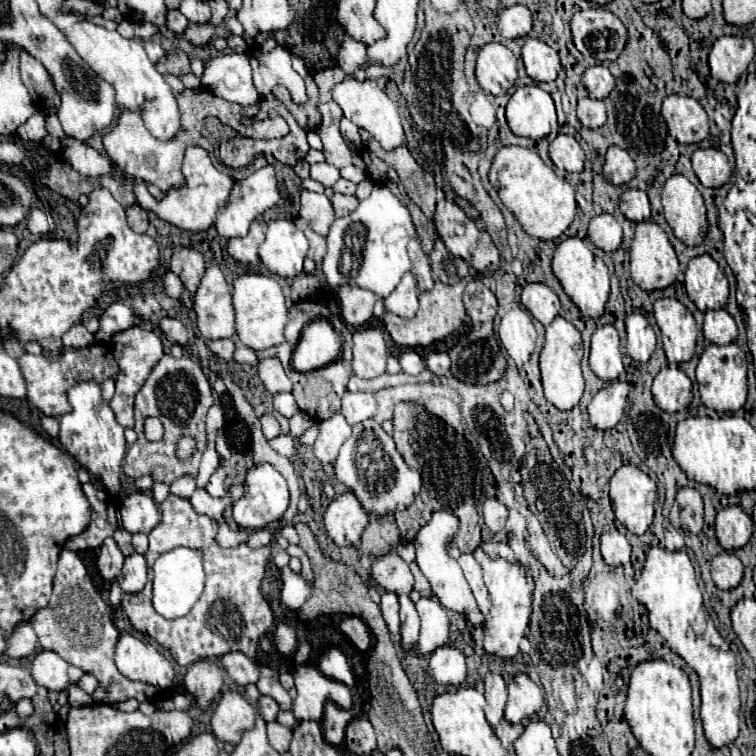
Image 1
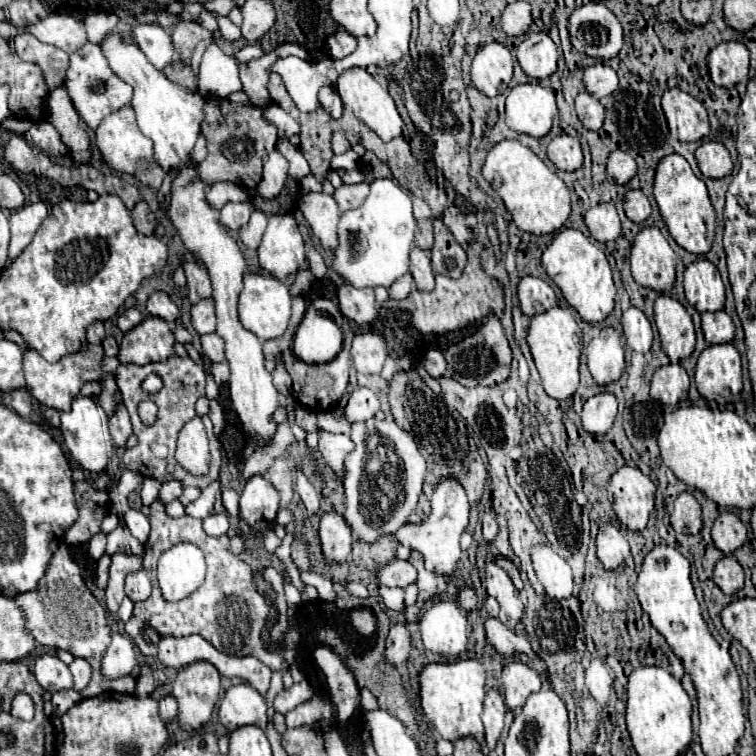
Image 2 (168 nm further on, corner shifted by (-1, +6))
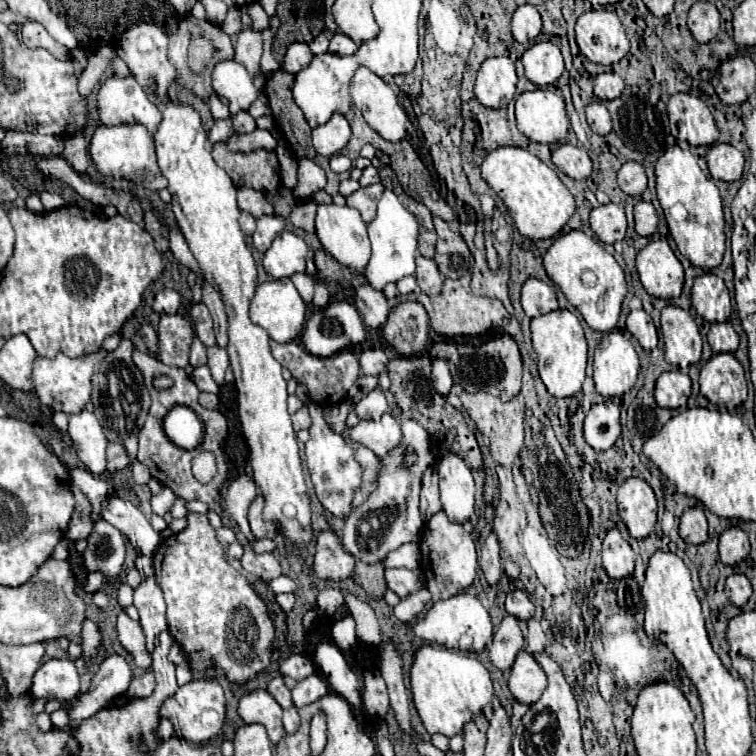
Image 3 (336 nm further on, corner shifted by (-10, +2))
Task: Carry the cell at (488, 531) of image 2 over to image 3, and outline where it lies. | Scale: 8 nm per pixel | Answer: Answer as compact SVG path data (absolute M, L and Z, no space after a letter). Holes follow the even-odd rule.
M492 531L482 547L482 555L480 555L480 569L484 571L484 577L490 585L496 585L500 575L502 575L502 565L500 565L500 545L498 545L498 537Z

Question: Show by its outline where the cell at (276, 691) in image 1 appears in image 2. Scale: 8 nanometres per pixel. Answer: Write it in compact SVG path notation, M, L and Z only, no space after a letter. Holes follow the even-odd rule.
M155 501L151 505L151 533L149 533L149 539L145 543L143 569L151 575L153 593L147 601L135 603L135 613L133 613L131 621L125 623L125 633L133 639L133 643L137 645L141 654L156 656L158 653L158 644L145 643L141 633L139 633L139 627L147 623L161 637L167 637L167 635L187 637L187 635L197 633L203 639L207 639L215 649L221 649L223 653L233 653L233 657L253 655L261 663L265 663L271 671L285 671L287 669L287 663L281 655L271 655L263 647L261 629L267 623L269 607L267 607L265 599L255 589L251 567L245 561L237 559L237 555L233 555L229 551L229 537L227 535L221 535L221 537L207 535L201 527L201 519L193 519L189 515L183 515L179 519L167 517L161 501ZM179 541L187 541L187 543L193 543L199 549L203 549L205 563L207 563L207 577L205 577L203 585L197 591L193 591L189 597L185 597L181 601L165 601L161 595L161 589L155 581L157 559L163 551L171 549Z

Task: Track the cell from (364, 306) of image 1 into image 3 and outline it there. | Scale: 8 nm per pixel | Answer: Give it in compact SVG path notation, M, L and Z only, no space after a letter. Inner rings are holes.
M362 285L356 291L356 309L368 327L382 327L390 313L384 293L370 289L370 285Z

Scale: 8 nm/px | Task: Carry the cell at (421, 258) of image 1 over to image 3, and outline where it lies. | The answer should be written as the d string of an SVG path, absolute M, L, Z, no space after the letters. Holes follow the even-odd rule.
M422 255L416 257L416 281L426 295L438 295L442 291L444 277L440 275L434 259L428 259Z

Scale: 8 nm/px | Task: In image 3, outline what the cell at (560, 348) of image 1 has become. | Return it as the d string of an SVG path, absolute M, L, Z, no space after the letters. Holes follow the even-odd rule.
M558 309L548 315L532 319L532 343L538 357L538 371L540 379L544 381L550 395L556 399L572 397L582 389L584 371L586 371L586 353L588 343L582 331L580 321L568 309Z

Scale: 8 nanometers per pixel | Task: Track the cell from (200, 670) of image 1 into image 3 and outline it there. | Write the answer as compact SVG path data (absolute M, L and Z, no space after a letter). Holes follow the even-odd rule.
M194 679L188 685L180 687L174 697L170 697L162 709L160 717L166 717L172 721L176 735L184 737L190 743L204 743L210 741L218 735L218 731L224 725L224 715L226 715L226 699L220 683L212 679Z

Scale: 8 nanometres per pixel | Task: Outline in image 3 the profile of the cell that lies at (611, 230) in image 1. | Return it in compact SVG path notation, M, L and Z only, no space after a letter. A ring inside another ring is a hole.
M616 203L600 205L590 213L590 227L602 243L616 243L624 239L626 215L624 207Z

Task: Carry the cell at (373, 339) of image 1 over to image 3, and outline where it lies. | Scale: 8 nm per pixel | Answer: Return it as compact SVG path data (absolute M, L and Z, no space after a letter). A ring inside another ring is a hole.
M368 349L360 355L360 367L364 375L380 375L388 367L388 357L382 349Z

